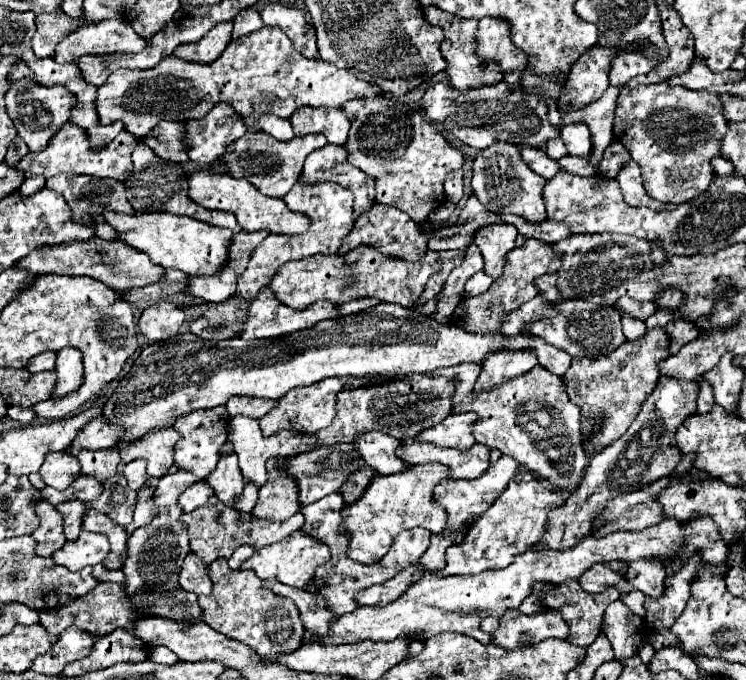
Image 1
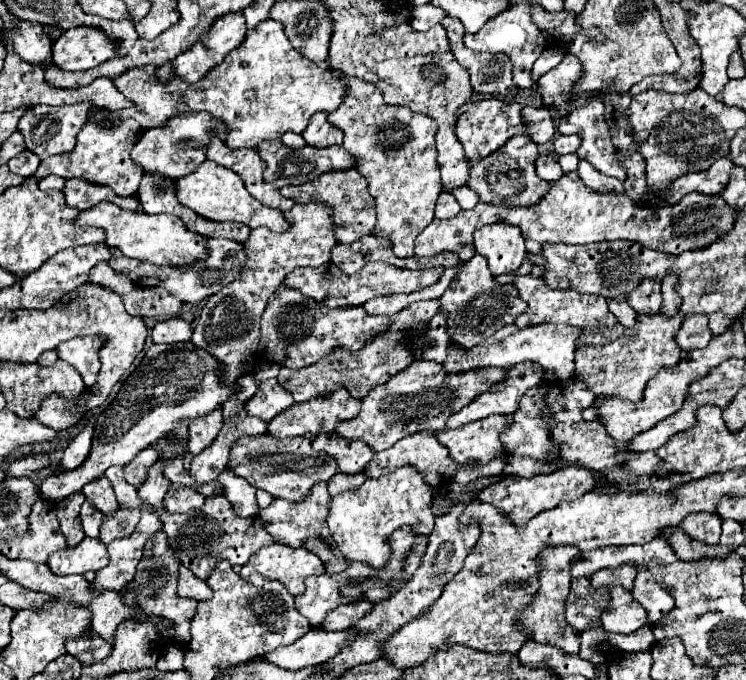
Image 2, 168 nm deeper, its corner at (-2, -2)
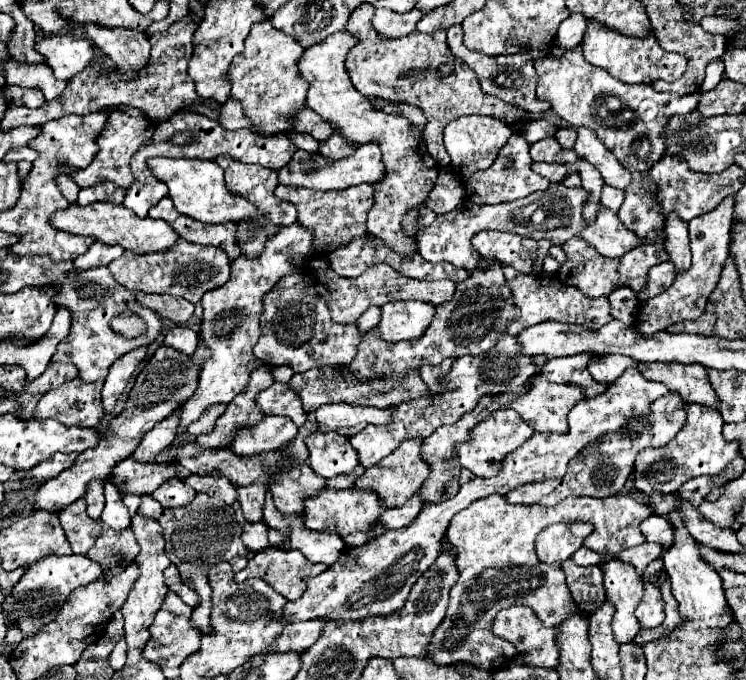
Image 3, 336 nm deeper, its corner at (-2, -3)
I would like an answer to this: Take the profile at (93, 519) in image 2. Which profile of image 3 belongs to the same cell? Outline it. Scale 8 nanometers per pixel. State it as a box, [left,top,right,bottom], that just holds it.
[85,480,105,520]

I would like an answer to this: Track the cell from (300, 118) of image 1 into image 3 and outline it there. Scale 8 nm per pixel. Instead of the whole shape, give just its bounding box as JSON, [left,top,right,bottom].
[319,134,355,160]

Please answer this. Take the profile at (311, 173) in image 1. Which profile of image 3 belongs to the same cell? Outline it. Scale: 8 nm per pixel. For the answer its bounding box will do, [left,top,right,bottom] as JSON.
[277,184,373,254]

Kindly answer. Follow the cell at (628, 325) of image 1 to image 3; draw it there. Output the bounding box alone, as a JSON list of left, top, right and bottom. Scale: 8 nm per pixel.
[609,288,639,324]

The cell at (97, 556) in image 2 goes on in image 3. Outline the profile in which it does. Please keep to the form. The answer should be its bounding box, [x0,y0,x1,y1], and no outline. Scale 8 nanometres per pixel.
[5,556,103,636]

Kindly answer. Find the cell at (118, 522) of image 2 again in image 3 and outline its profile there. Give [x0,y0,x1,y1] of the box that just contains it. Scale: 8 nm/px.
[87,528,139,576]

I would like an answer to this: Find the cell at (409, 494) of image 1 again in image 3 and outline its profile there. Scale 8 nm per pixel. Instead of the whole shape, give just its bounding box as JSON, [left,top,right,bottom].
[305,488,385,548]

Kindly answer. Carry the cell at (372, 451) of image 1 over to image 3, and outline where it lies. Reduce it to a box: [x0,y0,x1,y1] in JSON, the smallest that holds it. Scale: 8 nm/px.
[305,430,359,478]

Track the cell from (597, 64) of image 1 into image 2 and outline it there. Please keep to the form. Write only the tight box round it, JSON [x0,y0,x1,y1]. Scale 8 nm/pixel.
[559,97,627,181]

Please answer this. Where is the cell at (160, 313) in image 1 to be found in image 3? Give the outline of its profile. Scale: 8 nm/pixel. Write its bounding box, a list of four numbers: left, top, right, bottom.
[163,326,199,354]

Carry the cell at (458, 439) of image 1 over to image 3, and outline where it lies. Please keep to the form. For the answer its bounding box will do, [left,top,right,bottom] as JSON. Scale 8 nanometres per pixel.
[455,408,533,478]

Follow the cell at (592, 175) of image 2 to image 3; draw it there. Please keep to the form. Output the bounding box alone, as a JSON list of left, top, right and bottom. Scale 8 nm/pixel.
[601,184,625,212]

